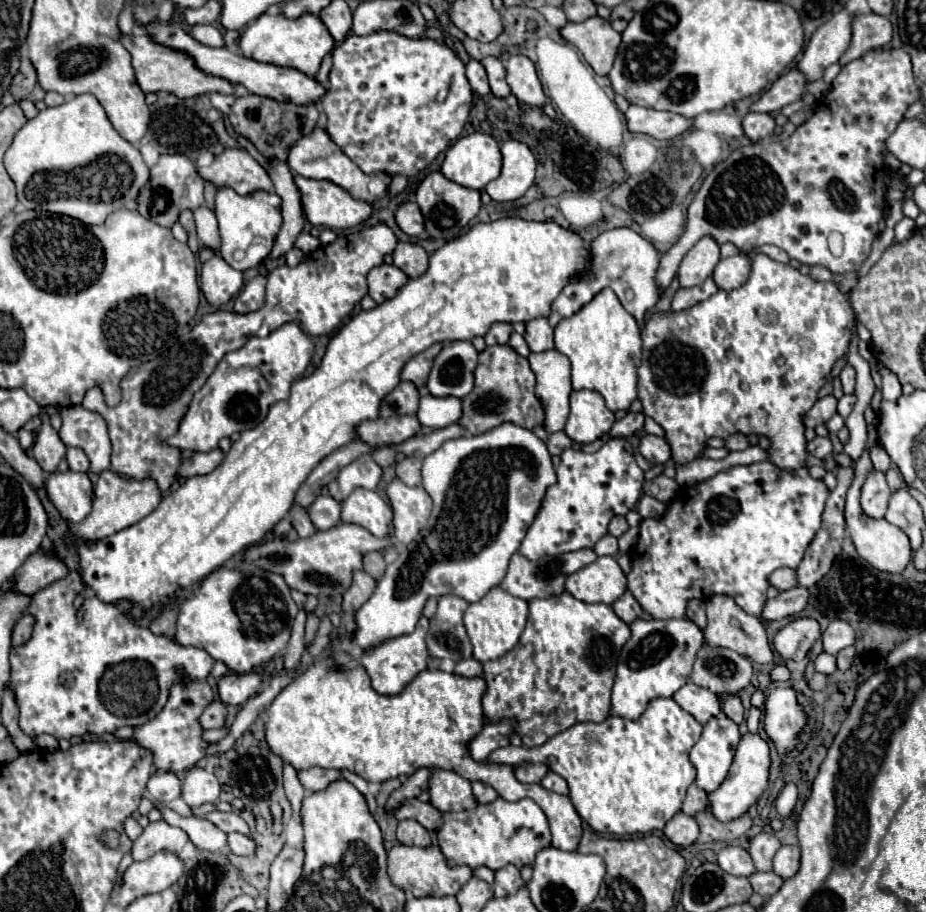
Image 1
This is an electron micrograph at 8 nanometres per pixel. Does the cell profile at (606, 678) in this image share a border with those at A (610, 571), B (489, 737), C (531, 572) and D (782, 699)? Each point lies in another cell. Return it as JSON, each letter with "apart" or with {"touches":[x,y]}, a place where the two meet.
{"A":{"touches":[586,602]},"B":{"touches":[502,720]},"C":{"touches":[546,597]},"D":"apart"}

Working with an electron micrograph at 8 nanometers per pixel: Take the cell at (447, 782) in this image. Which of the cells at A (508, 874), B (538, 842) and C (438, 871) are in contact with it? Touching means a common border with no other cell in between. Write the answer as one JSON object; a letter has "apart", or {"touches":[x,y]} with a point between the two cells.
{"A":"apart","B":{"touches":[460,810]},"C":"apart"}

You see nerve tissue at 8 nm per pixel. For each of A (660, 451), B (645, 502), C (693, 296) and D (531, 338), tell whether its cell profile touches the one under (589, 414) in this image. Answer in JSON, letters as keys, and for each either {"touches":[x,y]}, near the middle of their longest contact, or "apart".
{"A":"apart","B":"apart","C":"apart","D":"apart"}

